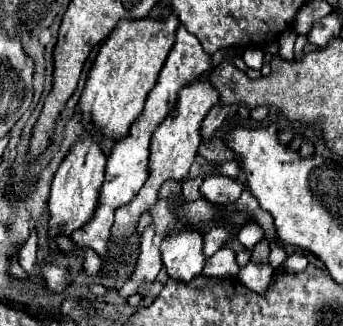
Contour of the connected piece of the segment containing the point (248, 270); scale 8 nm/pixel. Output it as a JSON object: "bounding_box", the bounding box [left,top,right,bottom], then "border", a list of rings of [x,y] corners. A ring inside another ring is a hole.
{"bounding_box":[238,259,274,291],"border":[[[250,259],[240,269],[238,279],[242,279],[242,283],[252,287],[252,291],[264,291],[272,279],[272,273],[274,273],[274,269],[268,263],[256,263]]]}

